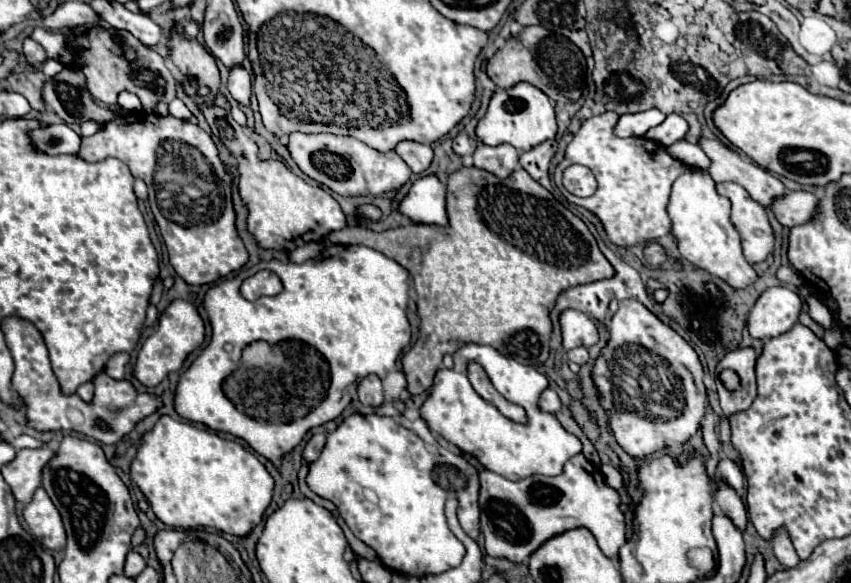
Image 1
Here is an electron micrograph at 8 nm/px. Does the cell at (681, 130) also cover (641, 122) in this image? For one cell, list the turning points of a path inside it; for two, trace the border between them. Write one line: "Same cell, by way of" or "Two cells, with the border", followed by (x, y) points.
Two cells, with the border (645, 136), (651, 129), (653, 129), (653, 127), (657, 127), (657, 125), (663, 123), (663, 121), (667, 118), (667, 115)

